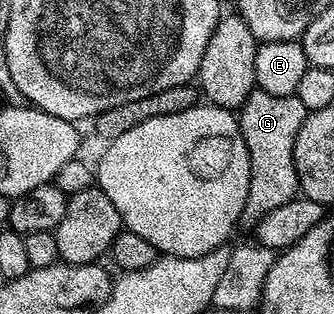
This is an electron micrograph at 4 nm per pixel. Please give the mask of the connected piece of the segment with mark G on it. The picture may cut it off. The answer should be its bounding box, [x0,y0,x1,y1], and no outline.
[237,87,307,223]

